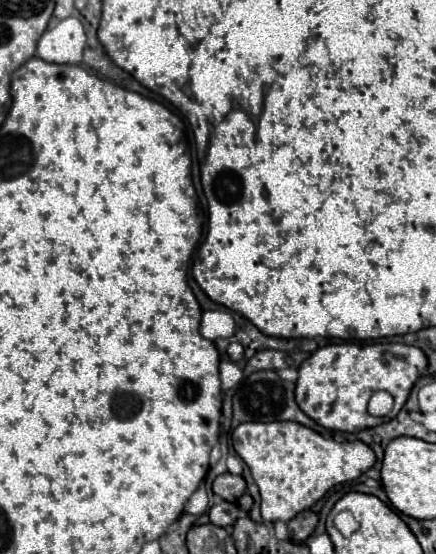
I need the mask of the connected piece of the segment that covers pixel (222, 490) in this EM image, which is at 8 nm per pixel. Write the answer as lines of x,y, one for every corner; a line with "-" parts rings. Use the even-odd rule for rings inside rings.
223,473
213,481
213,493
225,501
235,503
245,493
245,481
241,475

